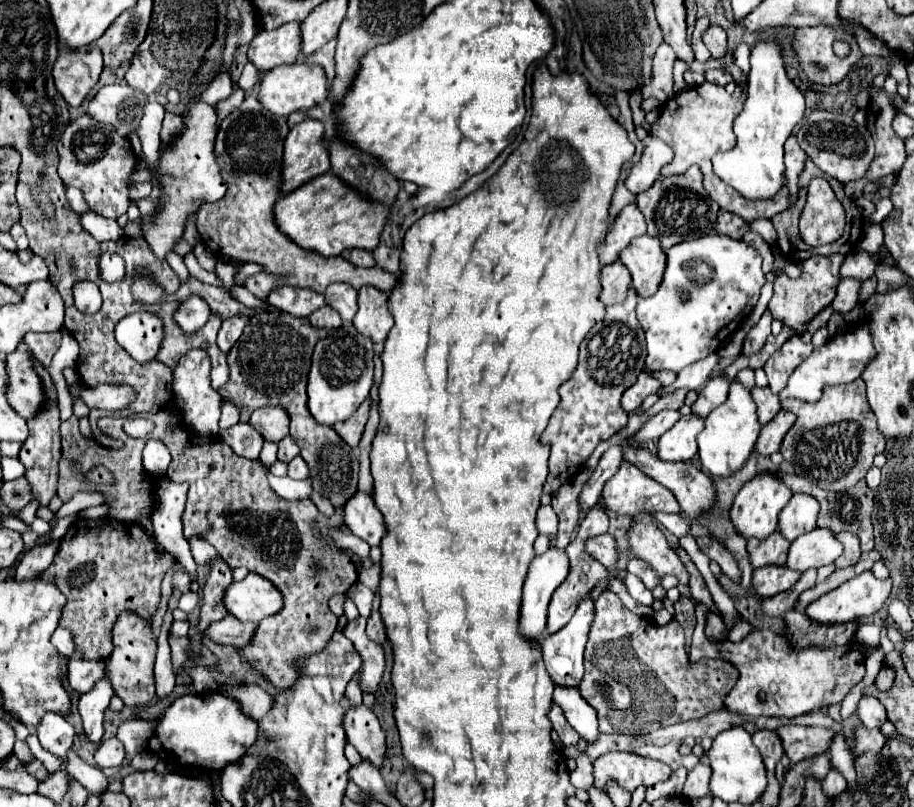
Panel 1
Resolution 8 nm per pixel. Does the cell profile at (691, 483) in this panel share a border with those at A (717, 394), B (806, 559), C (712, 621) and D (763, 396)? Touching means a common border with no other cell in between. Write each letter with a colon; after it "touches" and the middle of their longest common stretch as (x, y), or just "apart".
A: apart
B: apart
C: apart
D: apart

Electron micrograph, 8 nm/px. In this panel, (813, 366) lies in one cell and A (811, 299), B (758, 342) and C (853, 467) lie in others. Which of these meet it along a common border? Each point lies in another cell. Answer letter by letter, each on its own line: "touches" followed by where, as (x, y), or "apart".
A: apart
B: apart
C: touches (821, 391)

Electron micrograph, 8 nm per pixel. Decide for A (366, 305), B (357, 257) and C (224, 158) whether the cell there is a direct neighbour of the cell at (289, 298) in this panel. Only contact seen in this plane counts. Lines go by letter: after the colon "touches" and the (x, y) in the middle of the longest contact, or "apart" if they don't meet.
A: apart
B: apart
C: touches (301, 287)

